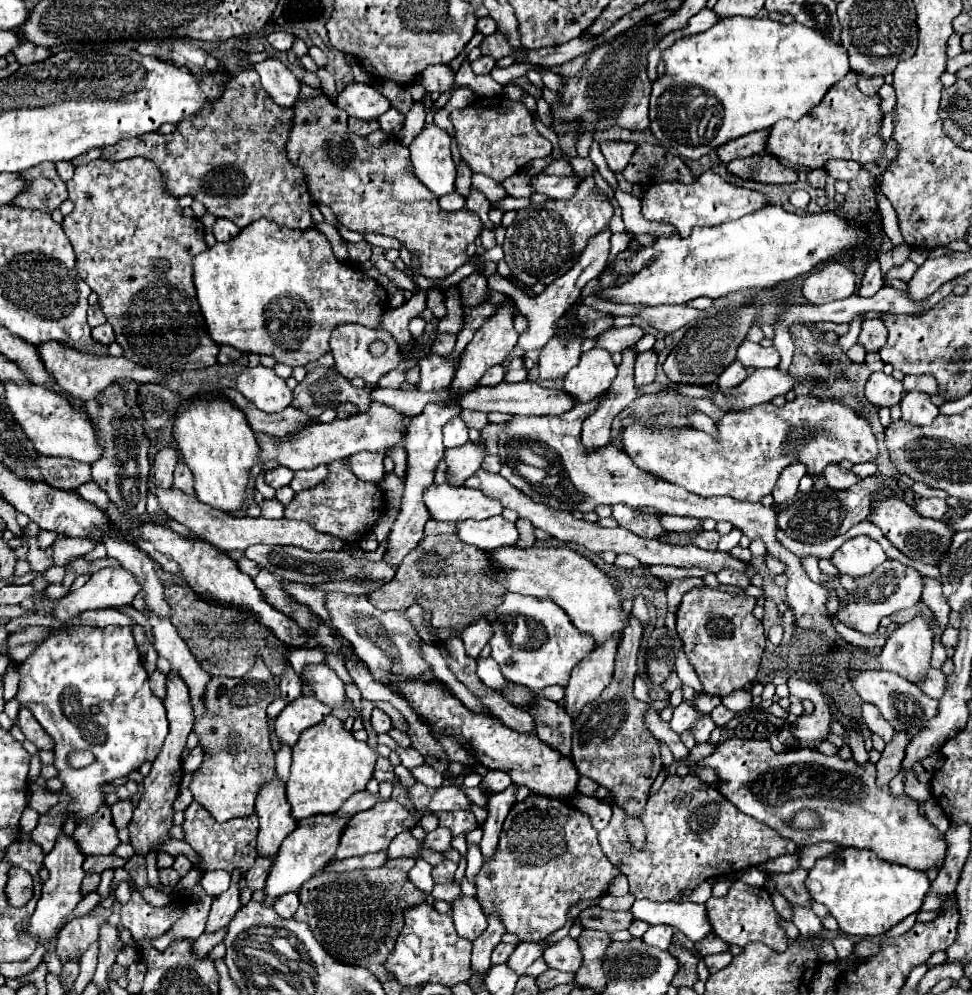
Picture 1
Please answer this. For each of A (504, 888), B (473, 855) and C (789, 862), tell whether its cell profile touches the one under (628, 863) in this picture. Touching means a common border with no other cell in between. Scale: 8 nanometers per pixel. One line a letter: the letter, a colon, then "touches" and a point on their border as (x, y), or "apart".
A: touches (606, 855)
B: apart
C: touches (777, 857)

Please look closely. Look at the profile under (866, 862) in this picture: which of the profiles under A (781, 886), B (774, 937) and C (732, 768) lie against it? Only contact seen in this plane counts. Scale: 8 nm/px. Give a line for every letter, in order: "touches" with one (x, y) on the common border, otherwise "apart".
A: touches (806, 886)
B: apart
C: touches (882, 859)

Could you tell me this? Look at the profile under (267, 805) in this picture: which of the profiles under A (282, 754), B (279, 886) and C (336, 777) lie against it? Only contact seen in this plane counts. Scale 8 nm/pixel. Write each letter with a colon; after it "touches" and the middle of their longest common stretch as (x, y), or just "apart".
A: touches (280, 778)
B: touches (284, 839)
C: touches (289, 803)

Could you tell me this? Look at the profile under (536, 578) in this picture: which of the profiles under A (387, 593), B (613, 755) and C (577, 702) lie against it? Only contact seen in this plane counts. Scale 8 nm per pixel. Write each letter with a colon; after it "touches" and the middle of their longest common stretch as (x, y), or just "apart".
A: touches (493, 577)
B: touches (625, 625)
C: touches (608, 638)

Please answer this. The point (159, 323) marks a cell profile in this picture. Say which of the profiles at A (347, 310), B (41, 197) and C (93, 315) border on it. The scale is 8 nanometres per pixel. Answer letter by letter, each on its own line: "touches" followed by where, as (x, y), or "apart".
A: touches (197, 299)
B: touches (67, 190)
C: touches (102, 312)

